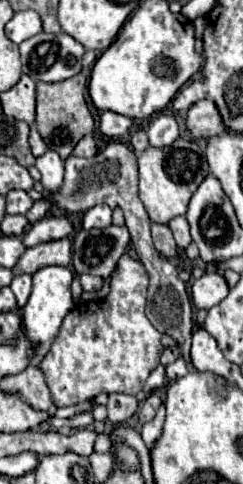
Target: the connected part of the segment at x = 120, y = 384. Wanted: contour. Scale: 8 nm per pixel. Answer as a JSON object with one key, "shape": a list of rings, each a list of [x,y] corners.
{"shape":[[[126,253],[120,257],[120,261],[110,277],[108,295],[100,301],[78,303],[66,315],[66,319],[60,327],[60,333],[52,341],[50,351],[46,353],[46,357],[40,365],[40,369],[46,377],[46,383],[50,383],[50,393],[52,393],[56,407],[78,405],[88,399],[94,399],[98,393],[136,395],[138,391],[142,391],[150,371],[160,363],[160,349],[177,345],[170,336],[154,329],[154,325],[148,321],[148,317],[144,313],[146,293],[148,293],[148,273],[138,259],[134,259]]]}

